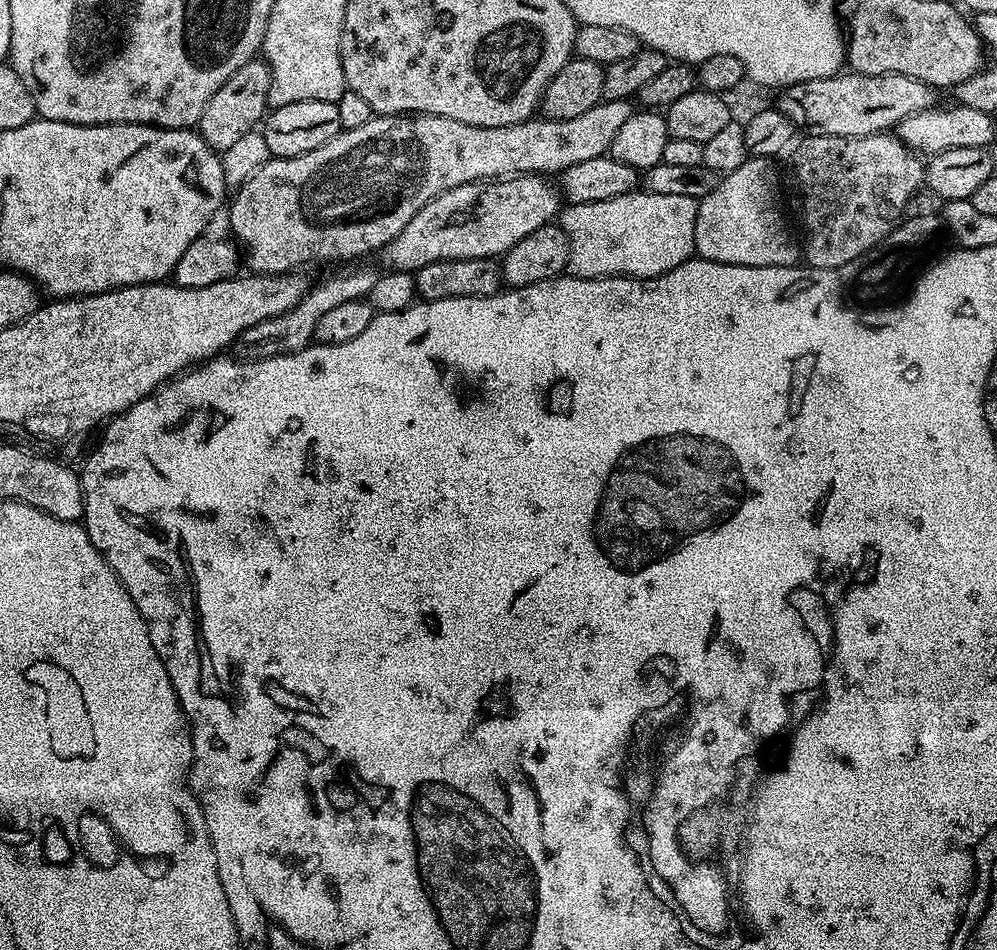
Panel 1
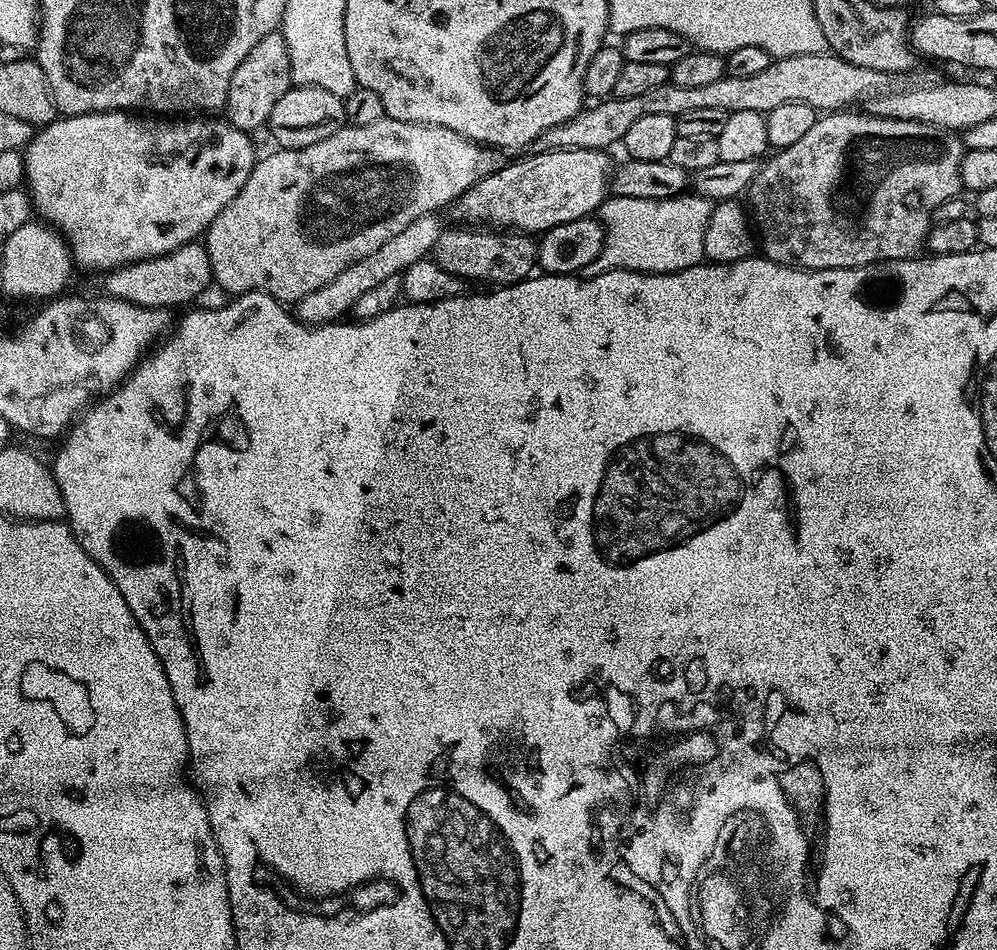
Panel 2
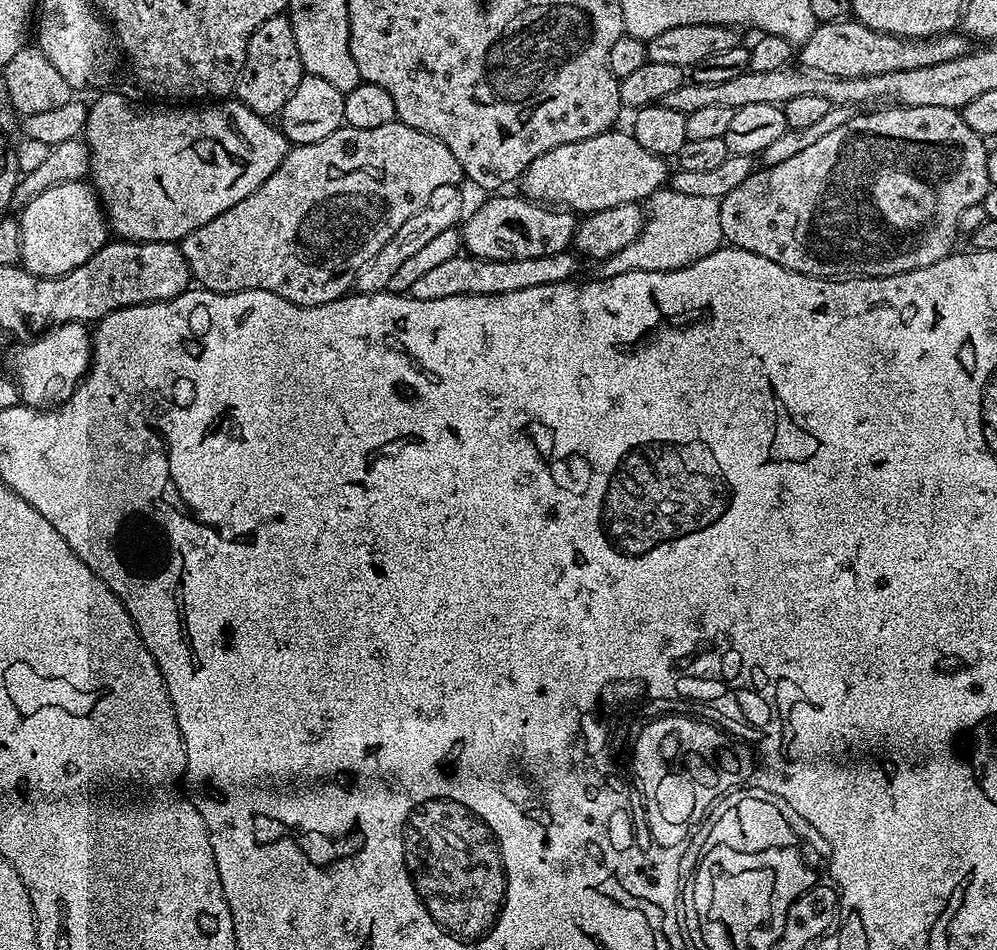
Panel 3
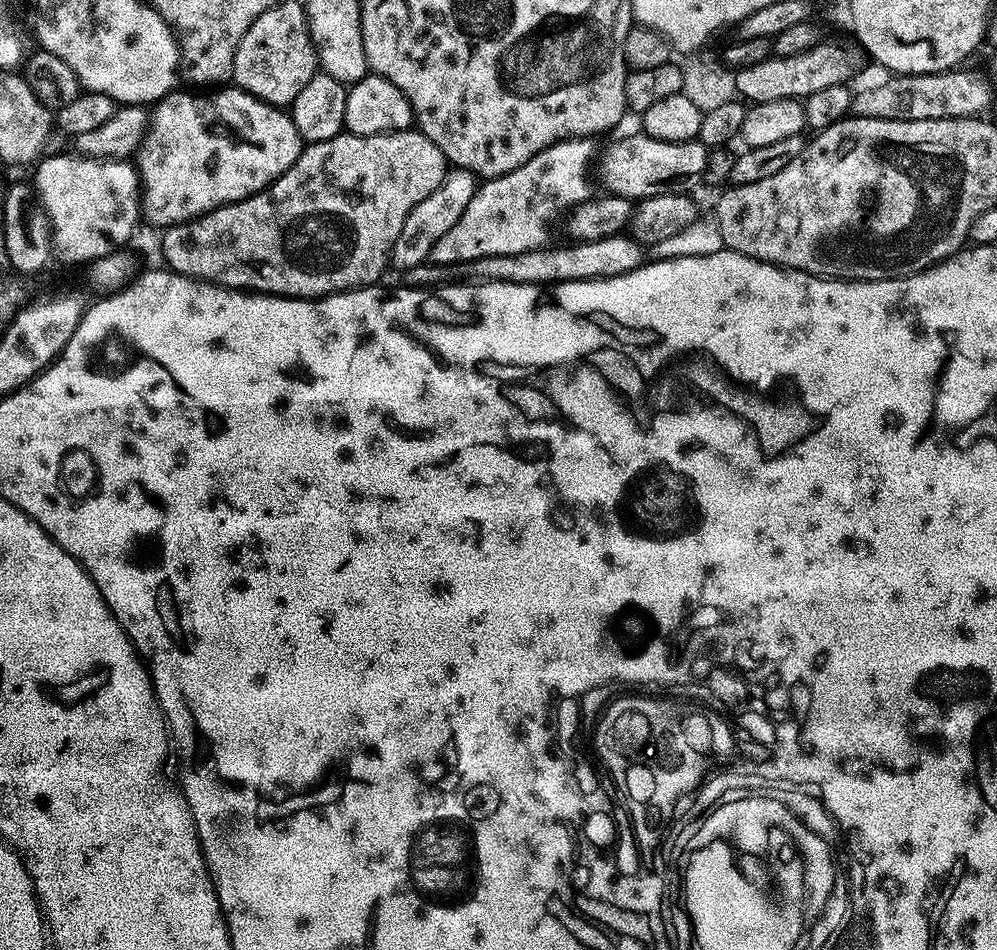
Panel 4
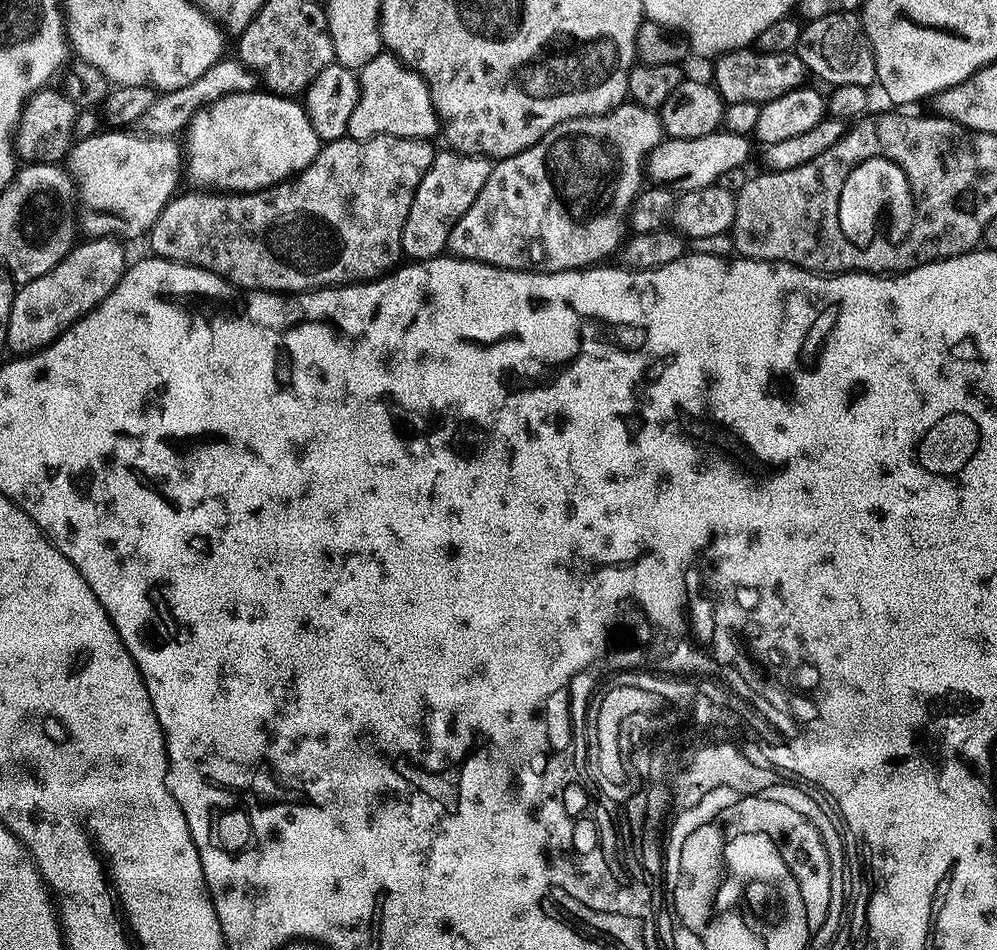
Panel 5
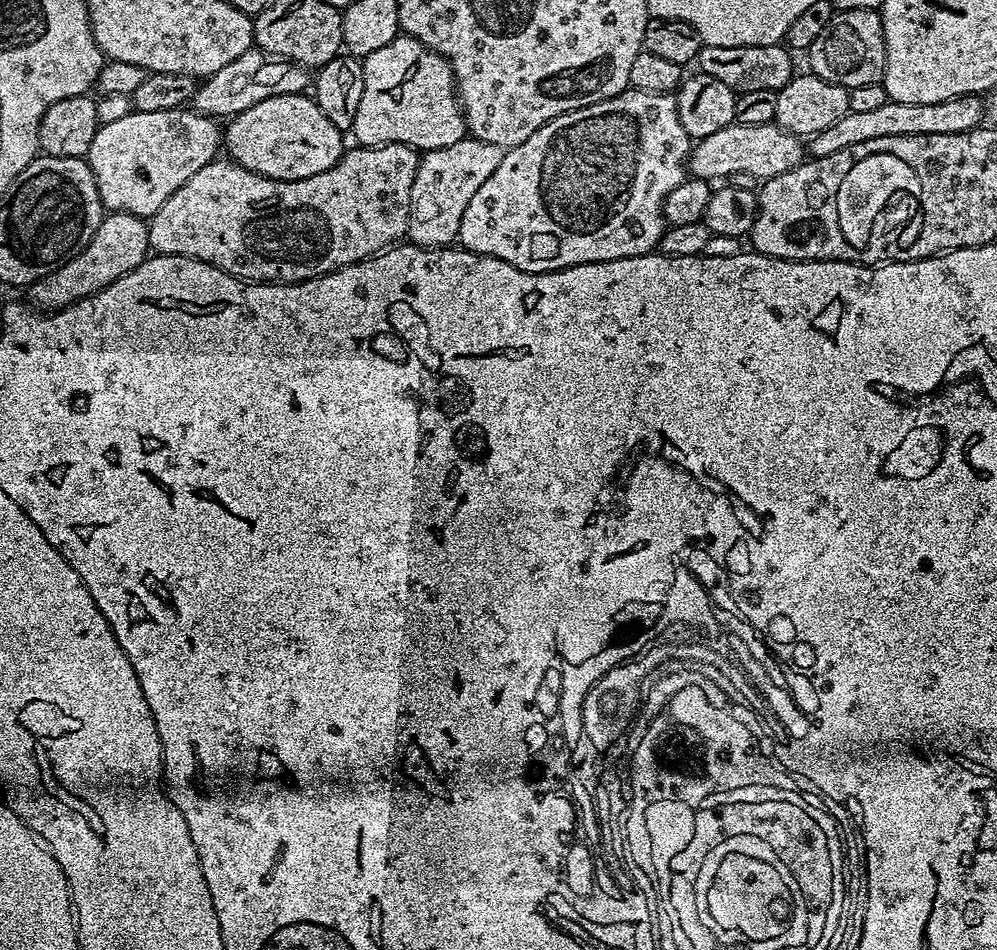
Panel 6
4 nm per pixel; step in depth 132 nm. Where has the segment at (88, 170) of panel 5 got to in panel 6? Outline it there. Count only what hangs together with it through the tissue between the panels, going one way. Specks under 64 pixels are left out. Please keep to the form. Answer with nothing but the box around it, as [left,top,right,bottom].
[86,107,222,218]

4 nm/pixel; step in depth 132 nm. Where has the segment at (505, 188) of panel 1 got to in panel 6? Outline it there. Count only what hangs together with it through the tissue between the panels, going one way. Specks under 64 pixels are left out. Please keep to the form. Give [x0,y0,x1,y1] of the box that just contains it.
[686,122,805,182]

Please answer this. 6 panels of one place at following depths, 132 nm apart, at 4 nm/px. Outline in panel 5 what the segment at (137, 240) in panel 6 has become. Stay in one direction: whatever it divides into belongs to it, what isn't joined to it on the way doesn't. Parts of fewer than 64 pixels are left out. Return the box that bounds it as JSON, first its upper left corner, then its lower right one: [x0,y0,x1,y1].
[7,238,126,354]

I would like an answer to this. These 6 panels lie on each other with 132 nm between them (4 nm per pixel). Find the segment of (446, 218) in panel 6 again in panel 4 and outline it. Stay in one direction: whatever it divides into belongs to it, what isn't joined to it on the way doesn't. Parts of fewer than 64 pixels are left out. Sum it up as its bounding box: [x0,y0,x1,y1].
[391,167,477,270]

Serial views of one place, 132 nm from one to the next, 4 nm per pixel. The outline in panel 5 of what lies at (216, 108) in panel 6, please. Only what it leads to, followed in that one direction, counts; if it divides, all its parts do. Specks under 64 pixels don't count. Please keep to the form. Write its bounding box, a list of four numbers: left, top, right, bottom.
[138,58,258,138]

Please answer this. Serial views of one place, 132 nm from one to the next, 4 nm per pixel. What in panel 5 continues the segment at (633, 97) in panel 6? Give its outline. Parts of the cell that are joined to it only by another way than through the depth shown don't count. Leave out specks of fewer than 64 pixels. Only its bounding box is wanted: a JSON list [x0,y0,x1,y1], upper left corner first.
[447,102,664,272]

